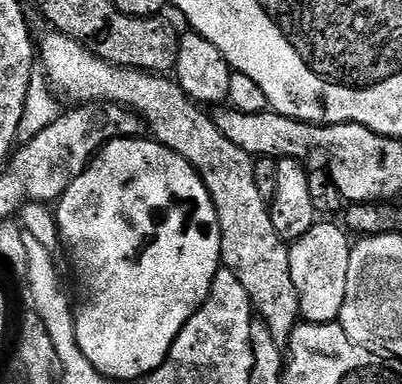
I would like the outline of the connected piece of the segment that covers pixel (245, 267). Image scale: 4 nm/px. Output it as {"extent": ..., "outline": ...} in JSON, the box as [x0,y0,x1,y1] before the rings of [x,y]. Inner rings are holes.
{"extent":[39,31,302,347],"outline":[[[49,31],[42,41],[40,38],[39,65],[40,68],[41,65],[45,68],[43,76],[49,82],[49,88],[62,102],[84,105],[86,101],[114,101],[120,105],[128,105],[133,112],[141,114],[151,133],[153,129],[152,136],[156,140],[183,159],[187,159],[187,163],[191,163],[191,167],[197,170],[197,174],[203,179],[217,212],[221,232],[222,266],[230,269],[235,279],[243,283],[256,316],[265,321],[267,327],[271,327],[275,343],[282,347],[288,346],[291,335],[297,332],[299,322],[302,320],[299,295],[295,291],[295,283],[291,283],[289,245],[279,235],[279,231],[275,231],[275,223],[271,223],[270,202],[259,195],[258,184],[255,183],[255,161],[250,153],[235,147],[235,143],[231,143],[231,139],[227,139],[227,135],[219,131],[212,116],[198,102],[190,99],[172,76],[147,73],[144,69],[126,69],[124,65],[113,65],[98,57],[96,53],[92,53],[86,45],[80,45],[75,39],[56,31]]]}

